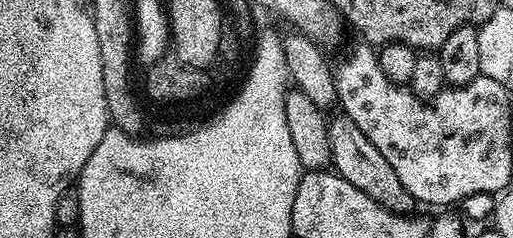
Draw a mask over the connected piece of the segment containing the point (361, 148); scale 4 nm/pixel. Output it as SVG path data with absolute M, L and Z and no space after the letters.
M342 115L332 116L328 120L327 131L329 133L329 151L331 152L330 168L334 172L344 177L349 183L353 183L354 187L391 212L410 214L414 210L411 208L416 208L417 203L411 198L409 191L405 191L405 187L402 186L401 179L397 179L393 167L389 167L387 160L381 155L381 151L377 151L377 147L373 147L373 143L369 143L369 139L365 139L364 133L357 128L357 123L353 123L353 119Z

